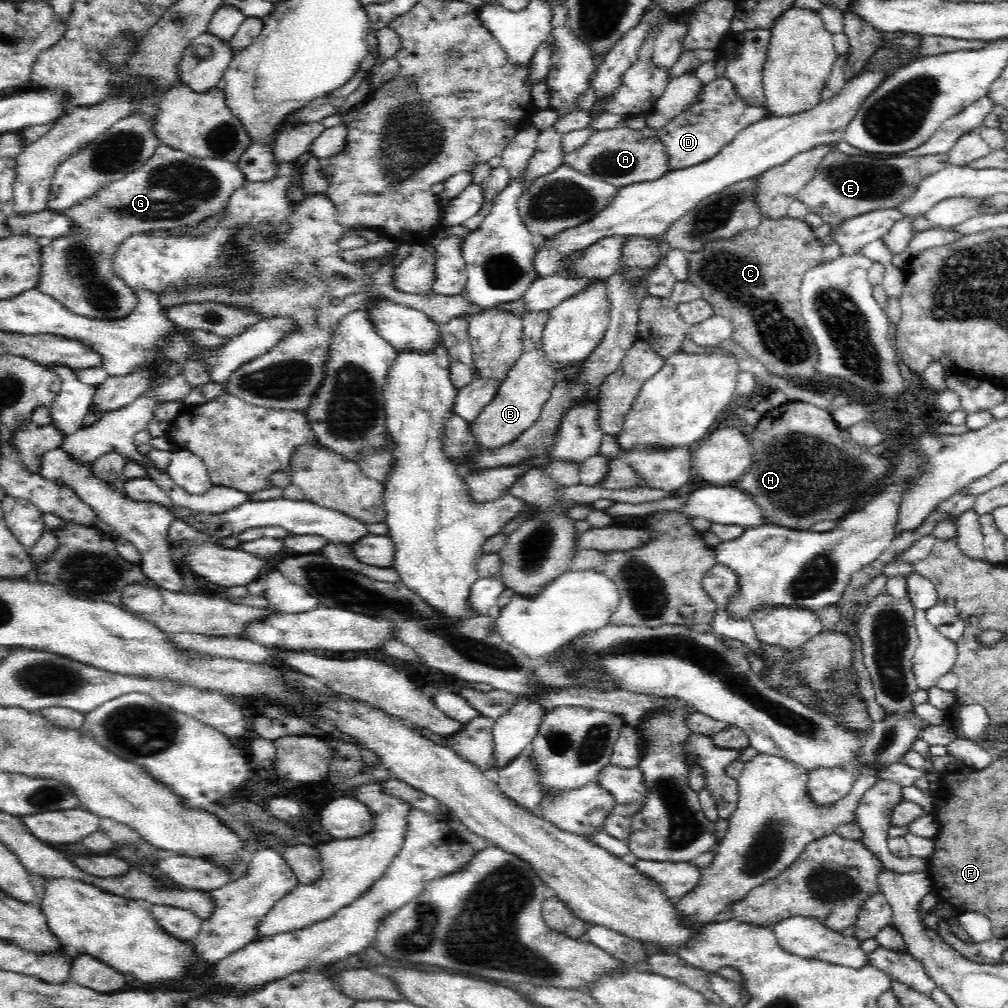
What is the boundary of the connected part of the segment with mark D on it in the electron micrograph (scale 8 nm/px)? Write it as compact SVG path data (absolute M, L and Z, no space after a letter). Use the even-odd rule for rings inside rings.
M718 77L705 84L703 93L690 110L670 120L656 133L658 143L667 157L668 173L692 169L714 159L730 142L734 141L739 132L764 116L767 116L766 108L746 106L734 92L732 81L728 77Z

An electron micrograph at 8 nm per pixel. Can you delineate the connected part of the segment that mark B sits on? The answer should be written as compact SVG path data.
M538 348L532 352L523 352L514 368L502 379L502 386L498 390L498 396L478 415L471 423L472 434L479 445L487 450L500 450L502 446L508 446L522 434L528 431L540 418L546 402L550 400L555 387L557 377L548 368L542 353Z

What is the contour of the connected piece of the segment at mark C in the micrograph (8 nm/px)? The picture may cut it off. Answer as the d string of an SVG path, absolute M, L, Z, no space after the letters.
M788 216L779 222L762 219L760 225L754 228L754 230L744 232L742 236L738 236L738 238L734 238L734 240L720 240L720 242L716 242L716 244L710 244L706 252L702 252L702 254L699 254L699 252L698 254L686 254L686 258L688 258L688 261L690 261L690 269L692 274L691 282L702 290L701 298L714 305L717 316L725 318L733 326L733 341L735 341L735 344L737 344L737 346L743 350L743 354L745 354L746 357L756 360L758 364L762 364L762 366L764 366L764 370L766 370L766 372L770 372L769 374L772 375L810 376L810 374L814 373L815 364L819 359L819 352L816 343L814 340L812 340L812 336L810 336L810 332L808 332L809 328L803 319L801 313L801 296L799 293L802 278L806 273L806 270L808 270L810 266L814 266L817 262L822 261L821 245L814 237L812 227L810 227L810 225L806 224L804 220L800 221L789 218Z

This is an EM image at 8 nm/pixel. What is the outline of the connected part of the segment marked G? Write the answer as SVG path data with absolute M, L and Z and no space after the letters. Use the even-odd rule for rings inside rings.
M162 143L161 146L158 148L158 151L156 152L156 154L154 154L153 158L150 158L150 160L146 161L144 165L139 166L139 168L137 170L131 171L130 174L128 174L125 178L116 180L114 182L110 182L110 184L106 184L106 186L104 186L103 188L100 188L100 190L96 190L89 197L82 198L82 200L80 200L80 202L76 202L74 204L74 206L68 206L66 208L66 210L50 211L50 209L47 208L47 210L49 210L49 212L53 212L53 214L56 215L56 217L66 219L66 222L68 222L68 227L67 227L67 231L64 234L58 235L56 238L53 238L49 245L41 247L41 276L40 276L38 285L36 287L37 290L42 292L43 294L50 295L50 296L56 298L56 300L58 300L58 301L60 301L60 303L64 304L64 306L66 306L66 308L68 308L68 309L70 309L70 310L72 310L78 314L84 314L84 316L90 316L90 317L96 317L96 318L122 318L122 317L125 317L128 313L131 313L136 308L136 306L138 306L139 294L138 294L137 289L131 288L126 283L126 280L119 274L119 270L117 269L116 258L117 258L118 250L121 250L121 248L122 248L122 244L124 244L124 242L126 242L126 240L128 240L128 238L130 238L131 236L134 236L135 234L143 233L143 232L146 232L149 230L176 229L176 228L179 229L179 228L186 227L186 226L192 226L192 225L200 224L200 222L204 223L204 220L208 220L208 218L210 218L211 216L214 216L216 214L216 212L218 212L219 210L222 210L222 207L224 206L224 204L226 204L227 196L232 194L235 190L238 190L238 187L240 186L240 184L242 184L242 182L244 182L244 179L243 179L242 173L240 173L240 170L238 169L237 161L228 161L228 160L220 159L220 158L196 158L193 155L190 155L190 154L187 154L186 152L183 152L182 150L177 150L176 148L173 148L172 146L168 146L167 144Z

